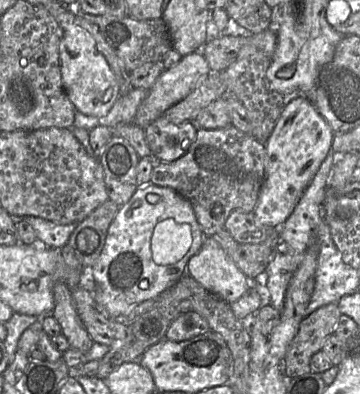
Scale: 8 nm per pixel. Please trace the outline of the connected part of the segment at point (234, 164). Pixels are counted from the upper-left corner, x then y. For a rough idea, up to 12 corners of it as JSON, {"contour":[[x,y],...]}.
{"contour":[[234,125],[198,128],[150,182],[192,205],[205,237],[253,212],[265,143]]}

